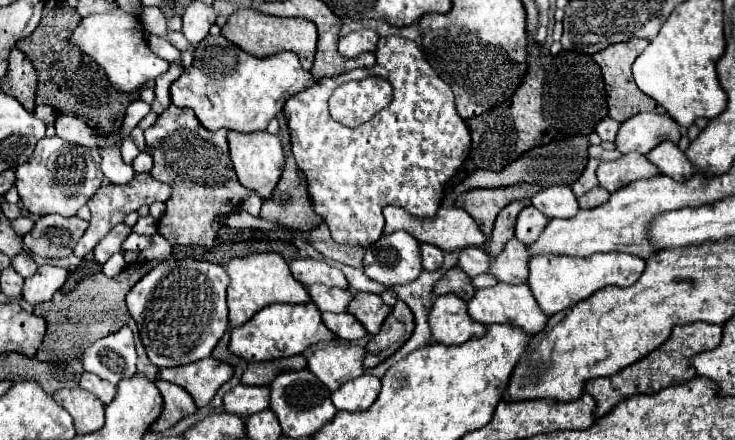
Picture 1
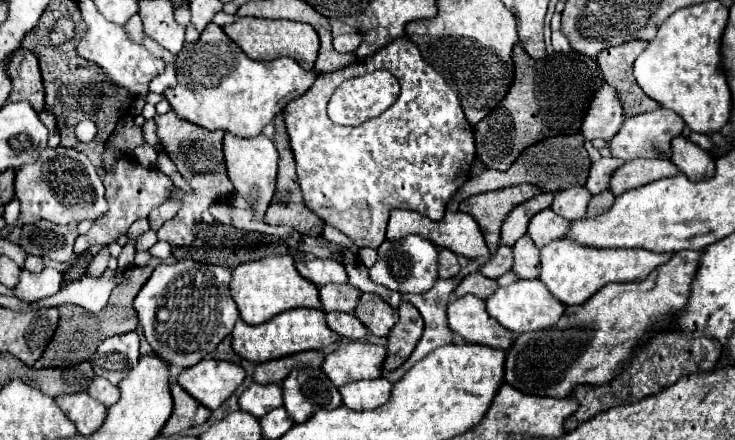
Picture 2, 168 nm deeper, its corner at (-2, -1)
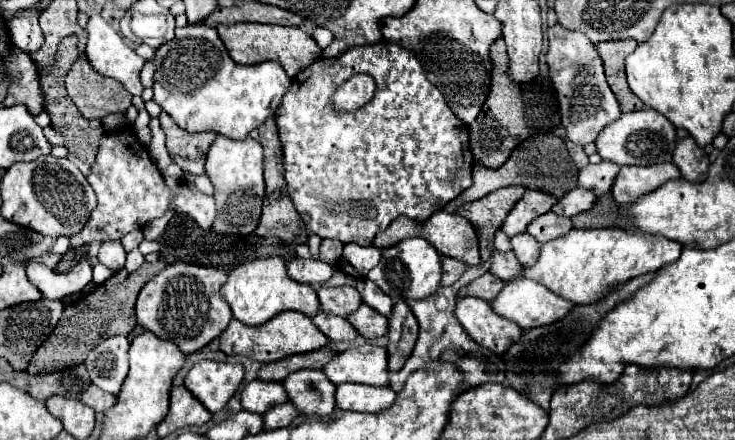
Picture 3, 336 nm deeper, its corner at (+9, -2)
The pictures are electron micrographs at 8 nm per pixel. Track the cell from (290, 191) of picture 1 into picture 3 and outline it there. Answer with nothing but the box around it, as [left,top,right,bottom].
[255,117,307,243]

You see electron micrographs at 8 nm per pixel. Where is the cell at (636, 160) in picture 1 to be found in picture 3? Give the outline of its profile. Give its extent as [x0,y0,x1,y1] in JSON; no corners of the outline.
[613,163,681,205]

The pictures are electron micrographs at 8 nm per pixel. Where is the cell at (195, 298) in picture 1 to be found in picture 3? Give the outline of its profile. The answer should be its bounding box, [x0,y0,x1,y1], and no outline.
[135,261,233,355]

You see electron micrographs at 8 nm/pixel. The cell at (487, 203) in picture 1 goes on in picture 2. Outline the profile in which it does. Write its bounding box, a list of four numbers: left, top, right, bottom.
[460,184,542,254]

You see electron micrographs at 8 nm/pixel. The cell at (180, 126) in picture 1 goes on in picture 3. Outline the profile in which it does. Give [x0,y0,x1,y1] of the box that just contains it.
[159,111,217,175]

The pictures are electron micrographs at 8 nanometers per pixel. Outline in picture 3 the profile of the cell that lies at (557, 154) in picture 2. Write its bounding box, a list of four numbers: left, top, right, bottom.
[445,135,577,213]

